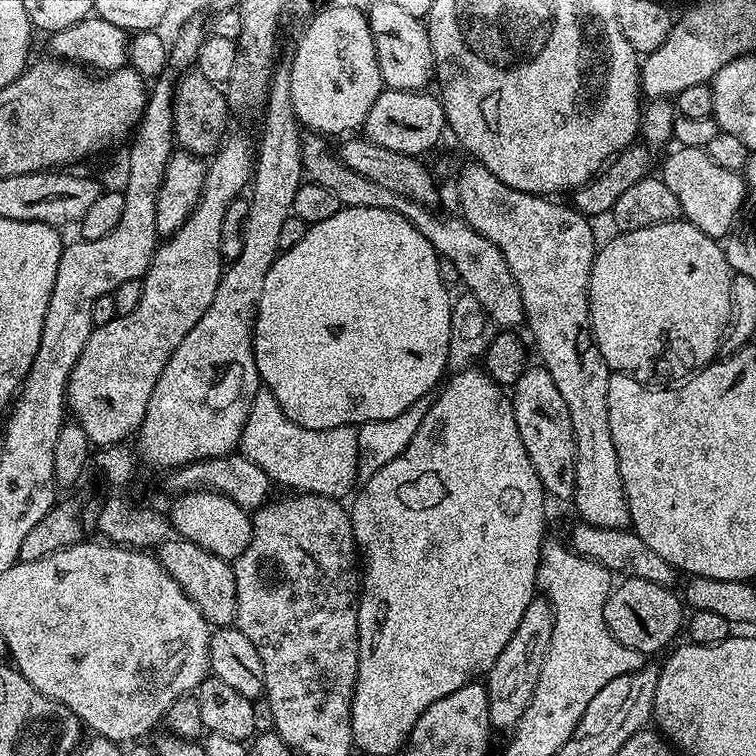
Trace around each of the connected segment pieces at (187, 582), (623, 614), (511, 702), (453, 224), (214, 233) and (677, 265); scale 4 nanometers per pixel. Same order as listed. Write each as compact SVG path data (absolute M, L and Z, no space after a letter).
M183 538L164 540L155 549L154 555L170 574L170 578L174 578L174 582L178 582L178 586L182 586L185 594L198 606L209 625L226 628L235 621L238 586L229 561L218 558L218 554L210 554L202 550L202 546Z
M642 578L621 579L608 595L604 607L606 626L614 634L614 638L622 642L622 646L630 646L634 651L643 654L663 653L679 632L681 635L682 625L686 620L685 605L681 597L677 593L675 596L672 591L671 587L658 582L646 582Z
M546 598L532 600L530 606L526 606L526 614L522 614L522 622L518 622L518 630L514 630L514 634L510 634L510 642L506 642L506 650L502 650L502 654L498 654L498 662L494 662L494 666L486 677L488 709L493 725L497 729L515 729L526 706L530 706L536 683L542 674L542 666L546 662L546 654L550 650L553 634L552 603Z
M308 134L300 142L300 160L304 164L305 177L318 186L326 186L332 191L338 202L345 208L381 208L402 214L429 240L441 257L449 259L460 275L459 283L468 288L467 291L480 302L487 317L500 328L514 328L524 320L522 294L514 282L514 274L510 274L510 266L506 266L506 258L502 258L502 250L494 246L478 230L474 230L459 215L448 216L443 220L431 207L418 204L402 194L394 194L394 190L386 190L386 186L377 186L370 178L362 178L362 174L354 174L338 159L330 149L329 141L320 134Z
M234 132L225 135L224 143L207 161L208 173L204 179L204 189L190 218L186 218L184 225L173 236L167 237L152 256L152 265L142 277L142 302L138 302L138 306L130 314L116 315L110 322L106 322L106 326L93 328L86 342L86 350L82 350L82 358L78 358L70 374L66 408L71 415L72 412L76 415L73 416L75 423L80 424L82 430L86 430L93 445L119 444L127 441L128 435L131 437L139 431L146 414L147 403L150 402L150 396L154 393L155 383L158 382L163 367L214 299L214 290L218 290L218 282L222 275L219 235L223 215L226 214L228 204L249 187L254 167L253 137L251 140L240 132Z
M683 218L671 220L665 224L646 226L642 230L622 232L613 237L609 244L599 245L588 283L588 316L592 320L592 336L596 339L598 350L608 363L609 369L612 372L633 376L635 380L641 382L680 382L699 372L700 369L707 368L717 359L716 351L721 351L724 333L734 312L730 298L730 286L734 273L728 267L728 259L724 257L723 247L713 237L702 234L702 230L698 230Z

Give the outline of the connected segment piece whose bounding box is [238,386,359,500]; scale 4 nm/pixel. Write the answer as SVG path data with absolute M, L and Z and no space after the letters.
M261 386L250 406L238 447L239 455L250 458L272 480L273 485L284 487L296 494L328 496L340 500L357 487L358 434L350 424L334 426L330 430L306 430L298 422L290 422L278 406L278 398Z

